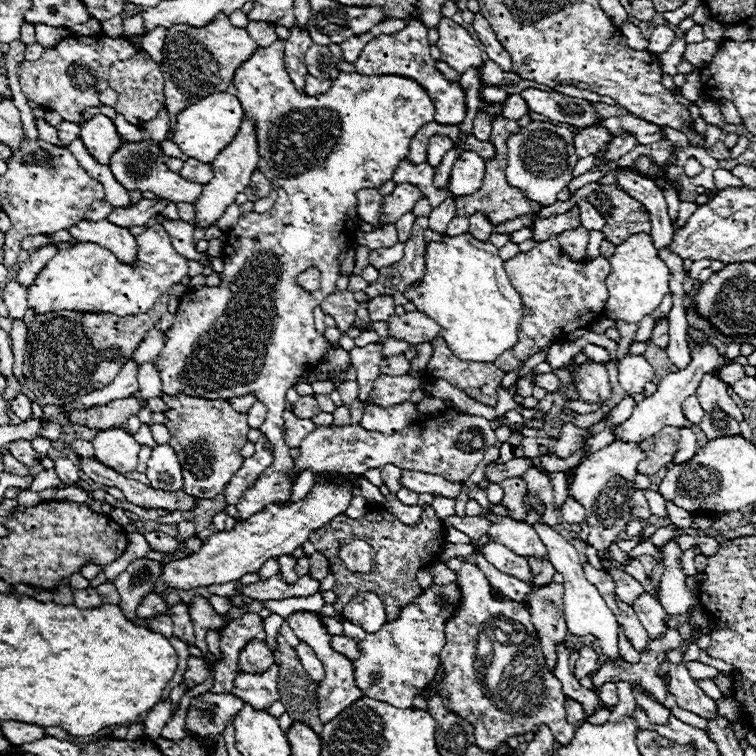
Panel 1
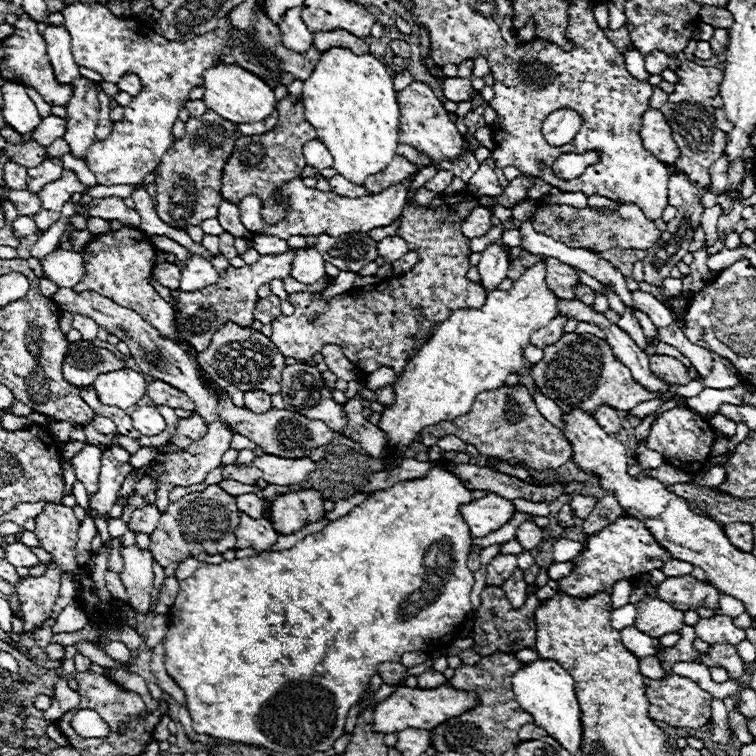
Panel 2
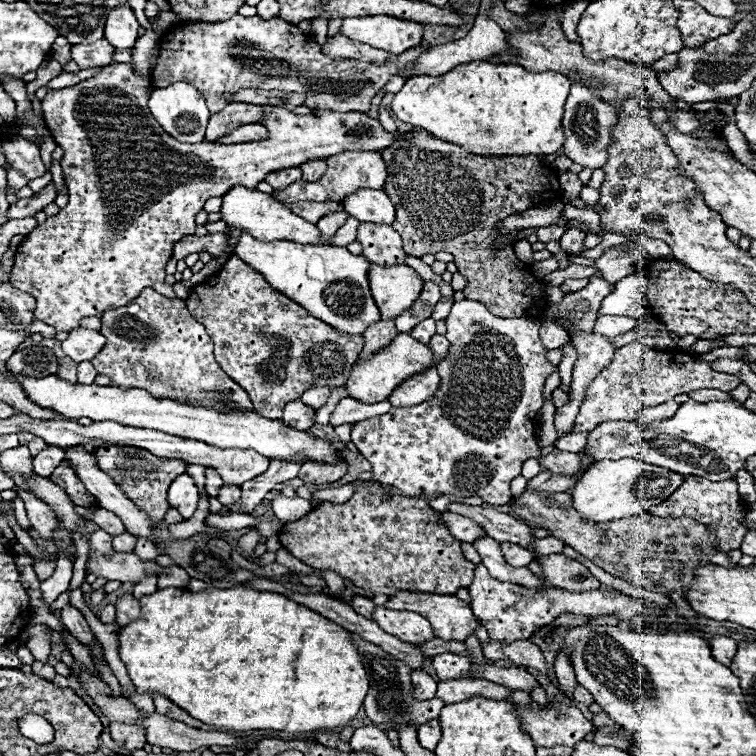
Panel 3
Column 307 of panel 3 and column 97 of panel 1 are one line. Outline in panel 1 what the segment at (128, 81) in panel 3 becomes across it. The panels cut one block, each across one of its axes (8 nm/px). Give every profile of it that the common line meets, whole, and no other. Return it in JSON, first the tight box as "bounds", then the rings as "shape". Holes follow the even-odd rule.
{"bounds":[80,114,120,166],"shape":[[[96,114],[92,120],[82,124],[80,128],[82,128],[80,136],[88,154],[92,154],[96,162],[108,166],[112,154],[120,148],[120,136],[116,134],[114,122],[104,114]]]}

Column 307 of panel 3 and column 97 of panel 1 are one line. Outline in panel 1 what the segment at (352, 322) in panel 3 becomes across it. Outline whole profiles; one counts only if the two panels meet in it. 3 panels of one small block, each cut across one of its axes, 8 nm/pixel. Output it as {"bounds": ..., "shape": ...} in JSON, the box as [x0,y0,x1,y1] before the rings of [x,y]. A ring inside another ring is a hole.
{"bounds":[28,224,188,316],"shape":[[[162,224],[146,228],[144,234],[136,236],[136,242],[138,256],[134,266],[120,262],[108,248],[94,242],[78,242],[66,250],[60,250],[28,288],[28,304],[36,310],[36,314],[42,314],[44,310],[100,310],[118,316],[148,312],[156,298],[186,276],[188,260],[174,250]]]}

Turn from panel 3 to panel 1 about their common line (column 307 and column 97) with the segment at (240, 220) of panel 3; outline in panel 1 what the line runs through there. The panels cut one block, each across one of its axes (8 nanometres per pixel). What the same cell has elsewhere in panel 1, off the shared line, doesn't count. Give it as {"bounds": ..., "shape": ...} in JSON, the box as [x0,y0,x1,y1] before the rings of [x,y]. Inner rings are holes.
{"bounds":[68,220,136,262],"shape":[[[80,220],[74,226],[68,228],[70,236],[78,242],[94,242],[98,246],[104,246],[108,250],[112,250],[122,262],[134,262],[136,258],[136,240],[134,236],[122,228],[116,226],[112,222],[98,220]]]}

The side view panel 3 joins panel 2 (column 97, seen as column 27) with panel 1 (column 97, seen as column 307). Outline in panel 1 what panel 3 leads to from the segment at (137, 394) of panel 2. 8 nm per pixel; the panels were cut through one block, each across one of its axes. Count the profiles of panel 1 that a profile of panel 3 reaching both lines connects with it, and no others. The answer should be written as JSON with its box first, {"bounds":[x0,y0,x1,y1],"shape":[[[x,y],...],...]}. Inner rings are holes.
{"bounds":[92,428,140,474],"shape":[[[122,428],[100,430],[92,440],[92,446],[96,450],[96,460],[102,462],[104,466],[120,474],[136,470],[140,444],[132,438],[130,432]]]}

